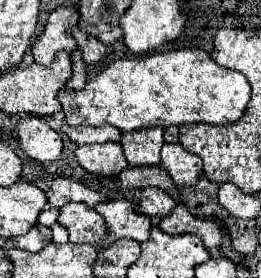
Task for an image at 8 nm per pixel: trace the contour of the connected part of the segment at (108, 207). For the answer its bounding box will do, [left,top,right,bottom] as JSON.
[95,200,151,246]

